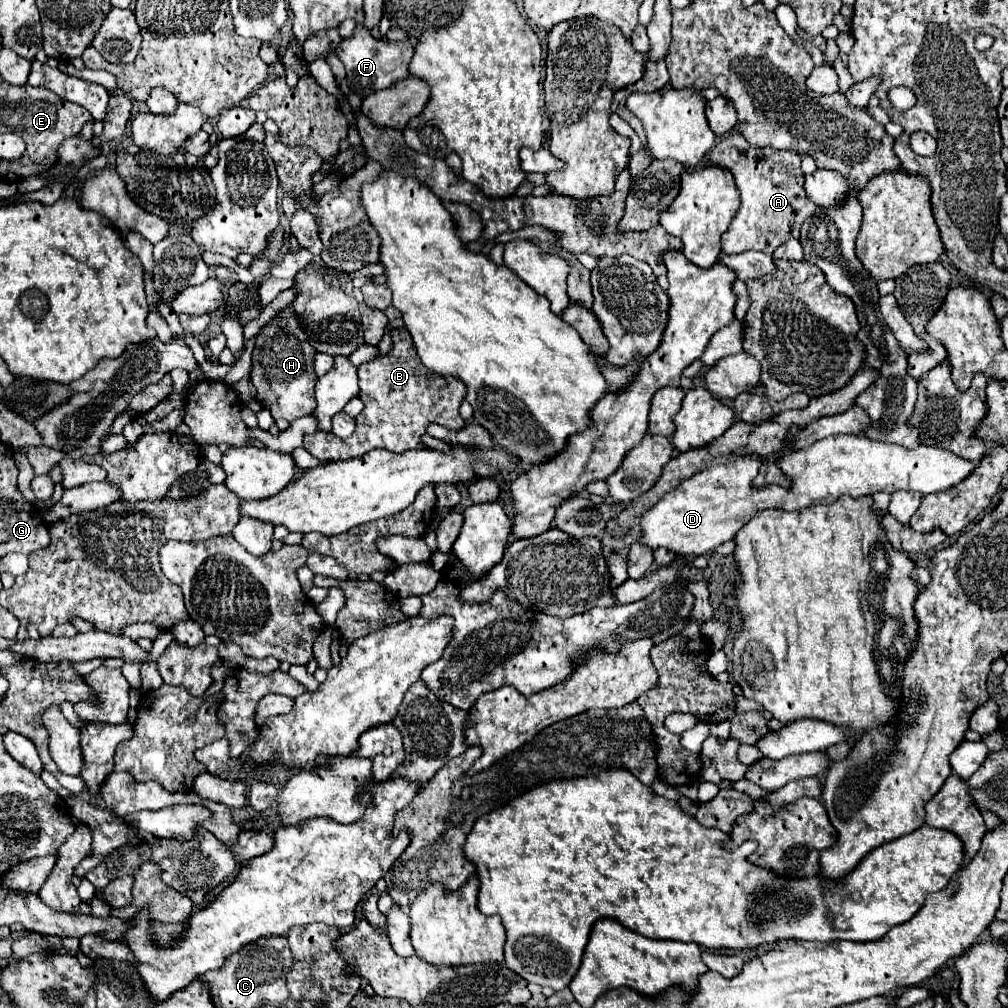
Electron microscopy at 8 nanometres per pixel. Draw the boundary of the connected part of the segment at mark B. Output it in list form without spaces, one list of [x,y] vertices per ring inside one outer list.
[[[392,329],[392,351],[376,357],[374,361],[362,363],[358,367],[360,377],[360,399],[364,403],[362,413],[356,417],[354,435],[348,439],[338,439],[334,433],[312,433],[304,435],[304,447],[320,461],[352,459],[368,453],[376,447],[384,447],[394,453],[408,449],[426,447],[422,437],[430,423],[450,427],[452,431],[462,429],[466,421],[460,417],[458,409],[464,401],[466,387],[456,377],[440,377],[426,369],[418,359],[410,333],[402,329]]]

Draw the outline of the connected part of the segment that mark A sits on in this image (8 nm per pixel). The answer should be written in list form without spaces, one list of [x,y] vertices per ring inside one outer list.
[[[730,133],[712,147],[708,161],[714,167],[728,169],[734,175],[736,187],[742,195],[742,205],[734,215],[728,231],[722,235],[724,253],[732,255],[756,249],[772,255],[778,245],[800,235],[802,223],[816,209],[816,205],[806,197],[800,155],[794,151],[750,147],[750,143],[740,133]]]

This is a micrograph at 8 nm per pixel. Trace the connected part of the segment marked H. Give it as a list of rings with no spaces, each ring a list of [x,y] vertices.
[[[288,305],[286,309],[282,309],[274,319],[272,323],[268,323],[258,335],[256,335],[256,351],[254,351],[254,357],[252,357],[252,373],[250,373],[250,379],[258,391],[256,399],[268,407],[274,415],[274,419],[296,419],[296,417],[302,417],[302,415],[308,415],[314,411],[314,385],[318,381],[316,373],[314,373],[314,347],[308,343],[306,339],[306,333],[300,329],[298,325],[298,319],[296,319],[296,313],[292,311],[292,307]]]

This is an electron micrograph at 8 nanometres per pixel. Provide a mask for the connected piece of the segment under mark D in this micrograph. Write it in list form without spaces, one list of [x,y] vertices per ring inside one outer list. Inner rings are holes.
[[[832,435],[778,461],[782,471],[794,479],[790,489],[778,485],[752,489],[752,479],[760,467],[758,461],[760,459],[754,457],[740,457],[728,465],[704,467],[690,479],[682,481],[674,491],[662,495],[654,507],[642,513],[638,543],[650,551],[664,547],[676,555],[696,557],[710,553],[724,541],[734,539],[754,513],[762,509],[782,507],[786,511],[796,511],[818,503],[830,505],[844,493],[862,497],[878,491],[894,493],[896,489],[916,491],[926,497],[930,493],[956,487],[962,479],[966,479],[966,475],[970,475],[970,471],[974,471],[976,465],[940,447],[920,445],[916,449],[906,449],[902,445],[874,441],[864,435]]]

